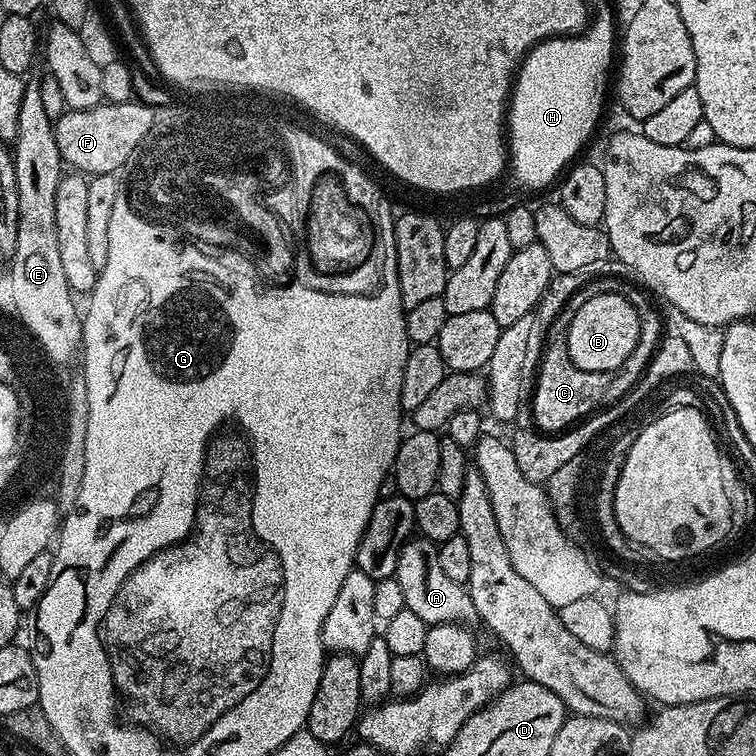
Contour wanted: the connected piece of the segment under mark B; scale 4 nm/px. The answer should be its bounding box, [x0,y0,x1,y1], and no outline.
[568,290,638,373]

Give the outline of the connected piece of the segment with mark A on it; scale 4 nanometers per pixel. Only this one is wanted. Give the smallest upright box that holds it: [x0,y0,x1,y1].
[394,538,477,624]

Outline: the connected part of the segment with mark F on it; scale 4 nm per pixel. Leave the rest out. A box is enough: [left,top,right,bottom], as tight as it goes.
[54,100,156,174]

